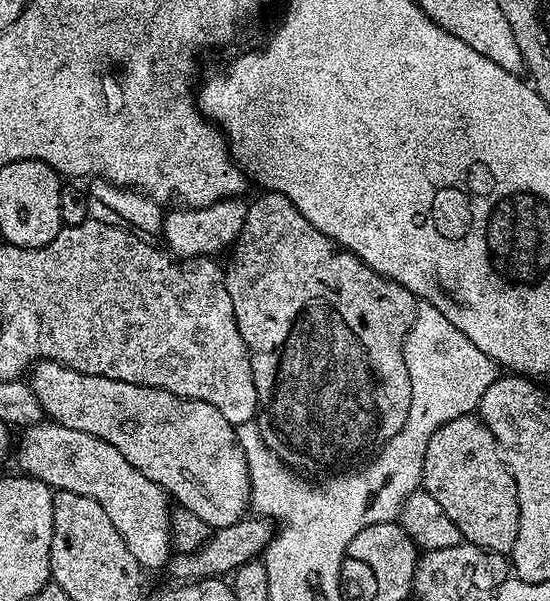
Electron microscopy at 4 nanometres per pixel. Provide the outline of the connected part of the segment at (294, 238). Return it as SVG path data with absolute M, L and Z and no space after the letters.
M266 191L257 201L249 204L247 218L243 222L243 230L228 253L229 265L224 265L227 294L231 294L231 306L235 310L235 322L239 326L239 334L249 351L251 374L255 378L257 403L259 411L255 417L259 426L259 434L263 434L263 442L276 454L282 462L301 474L313 472L316 468L329 468L340 460L353 460L364 452L372 453L380 449L399 430L403 430L403 422L407 422L407 410L411 410L411 374L407 374L405 361L405 339L415 322L418 299L403 286L399 286L386 276L380 276L371 270L354 252L346 252L344 248L329 240L283 194Z

